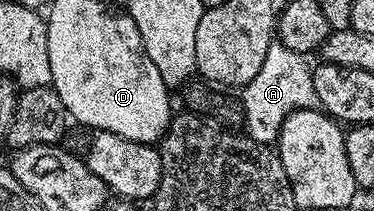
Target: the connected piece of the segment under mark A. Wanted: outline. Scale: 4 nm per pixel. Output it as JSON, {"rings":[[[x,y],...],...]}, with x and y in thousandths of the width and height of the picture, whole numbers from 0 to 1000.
{"rings":[[[741,180],[727,194],[684,370],[674,370],[674,389],[663,389],[642,436],[647,517],[658,545],[655,640],[698,682],[741,687],[770,540],[805,512],[853,507],[834,303],[818,284],[826,280],[810,251],[770,237],[770,218],[759,218]]]}

